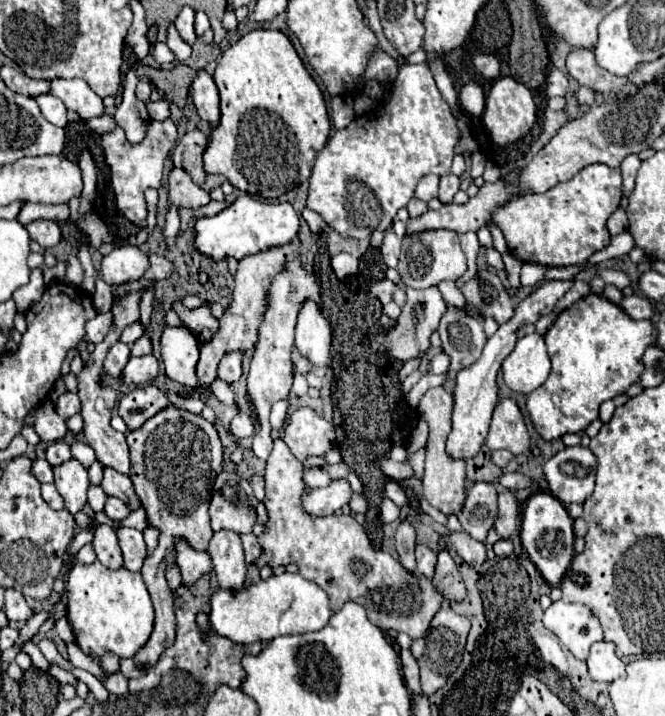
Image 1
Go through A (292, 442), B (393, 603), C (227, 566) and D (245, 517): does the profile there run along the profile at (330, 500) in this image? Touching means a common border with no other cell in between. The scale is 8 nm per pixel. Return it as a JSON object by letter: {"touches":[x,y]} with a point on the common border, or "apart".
{"A":"apart","B":{"touches":[312,513]},"C":"apart","D":"apart"}

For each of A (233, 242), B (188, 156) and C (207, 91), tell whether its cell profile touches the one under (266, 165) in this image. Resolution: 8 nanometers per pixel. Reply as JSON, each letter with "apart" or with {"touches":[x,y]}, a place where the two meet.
{"A":{"touches":[261,197]},"B":{"touches":[203,162]},"C":{"touches":[219,101]}}

